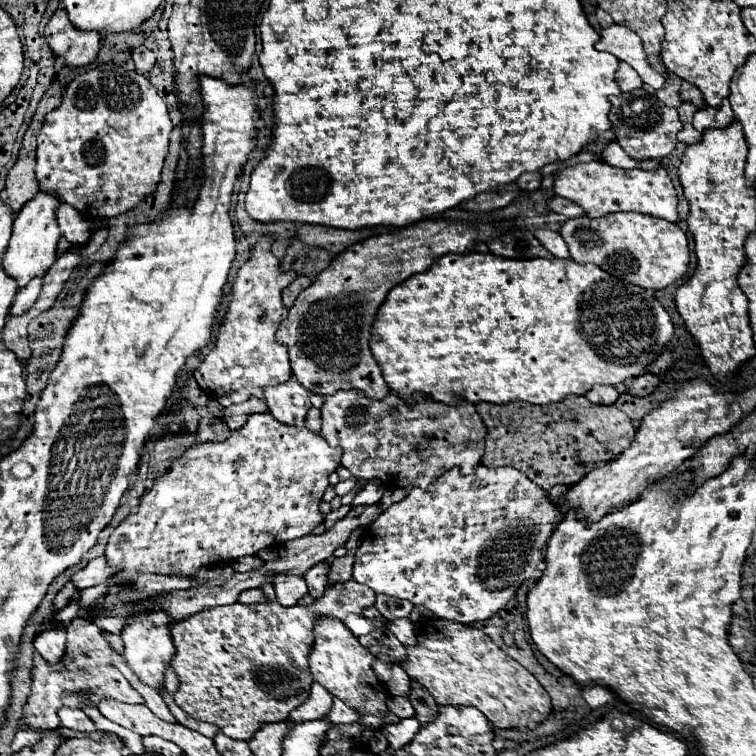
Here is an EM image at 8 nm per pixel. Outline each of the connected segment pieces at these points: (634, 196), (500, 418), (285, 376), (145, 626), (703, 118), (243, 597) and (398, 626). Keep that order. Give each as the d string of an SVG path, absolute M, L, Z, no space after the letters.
M589 161L575 167L567 167L555 173L553 191L585 209L587 217L603 217L617 211L637 211L653 215L665 221L677 221L677 195L675 187L663 167L643 171L643 169L617 169L607 163Z
M571 395L565 398L563 403L555 403L549 407L537 407L529 403L509 403L509 405L491 405L487 409L487 441L485 441L485 457L483 465L499 467L499 465L511 465L515 469L521 469L525 477L529 477L537 487L543 491L549 491L553 485L563 483L571 487L577 483L583 475L589 471L603 467L611 459L615 459L621 451L625 451L633 443L635 427L633 421L615 405L593 405L585 396Z
M271 237L259 239L251 251L249 261L239 269L229 295L227 311L223 315L223 323L215 339L215 347L195 371L199 387L223 407L241 403L249 397L263 401L265 387L291 379L289 355L283 345L275 343L275 331L281 325L281 319L285 319L287 311L281 303L281 291L297 275L293 271L283 273L279 269L279 259L271 253L271 243Z
M149 611L149 613L139 613L133 617L133 623L123 631L121 639L125 643L125 661L129 667L135 671L135 675L151 685L151 687L161 687L163 685L163 673L167 667L167 661L173 659L173 637L169 635L169 627L173 625L173 619L163 613L163 611Z
M725 99L723 105L719 109L713 107L703 107L695 113L693 117L693 127L697 131L705 131L705 129L723 129L733 121L733 111L729 101Z
M249 589L239 595L239 601L245 605L251 605L251 603L267 603L269 599L265 597L265 593L261 589Z
M409 617L405 619L395 619L393 621L393 635L405 645L405 647L411 647L417 643L415 639L415 631L413 631L413 621Z

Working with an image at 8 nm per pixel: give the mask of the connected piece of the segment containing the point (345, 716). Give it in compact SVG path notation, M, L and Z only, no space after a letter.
M335 699L335 707L329 711L327 719L329 719L331 725L345 725L345 723L359 721L359 713L353 711L351 707L347 707L343 701Z

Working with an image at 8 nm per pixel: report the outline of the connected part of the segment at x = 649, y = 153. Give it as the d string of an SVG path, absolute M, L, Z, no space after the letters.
M645 89L621 93L617 97L617 103L613 105L613 109L609 113L609 119L613 123L615 141L635 161L667 157L675 149L675 145L677 145L675 137L677 137L677 133L683 127L681 121L679 121L677 109L667 107L655 95L649 95Z

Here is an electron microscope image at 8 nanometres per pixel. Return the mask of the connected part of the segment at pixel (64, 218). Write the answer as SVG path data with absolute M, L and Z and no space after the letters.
M61 203L57 207L57 225L69 245L73 245L73 247L87 245L87 241L91 237L91 225L67 203Z

